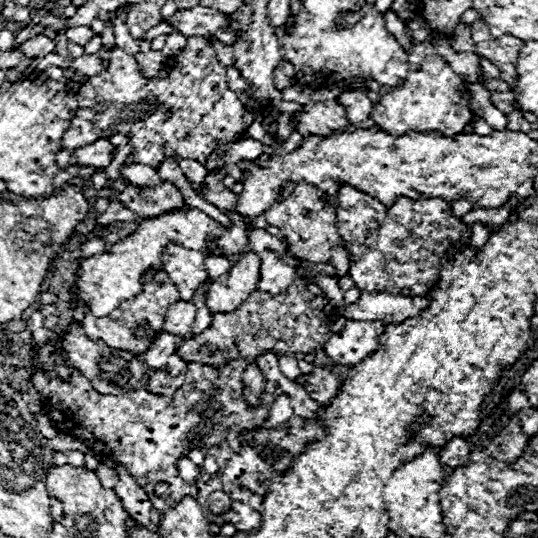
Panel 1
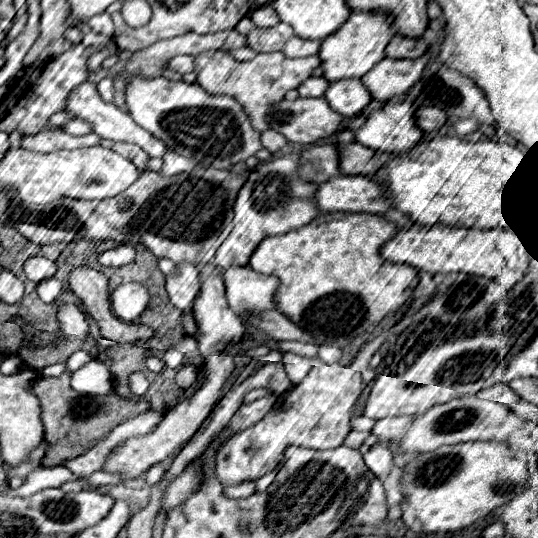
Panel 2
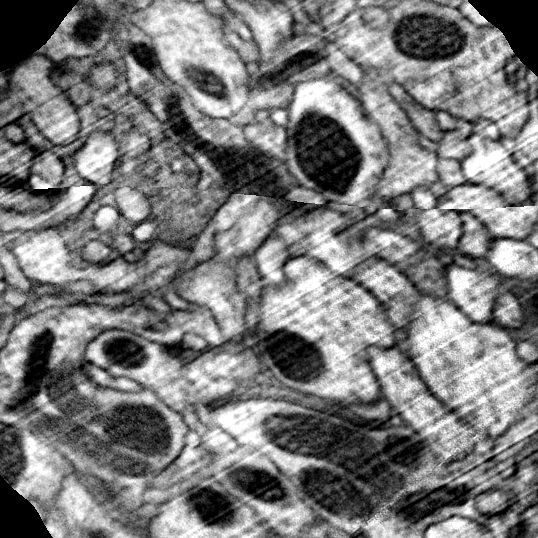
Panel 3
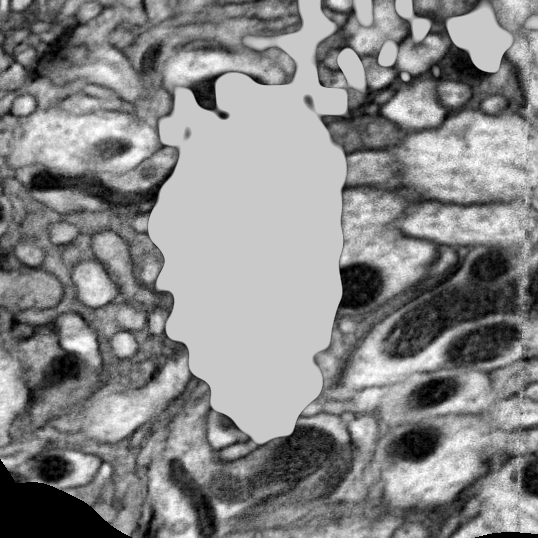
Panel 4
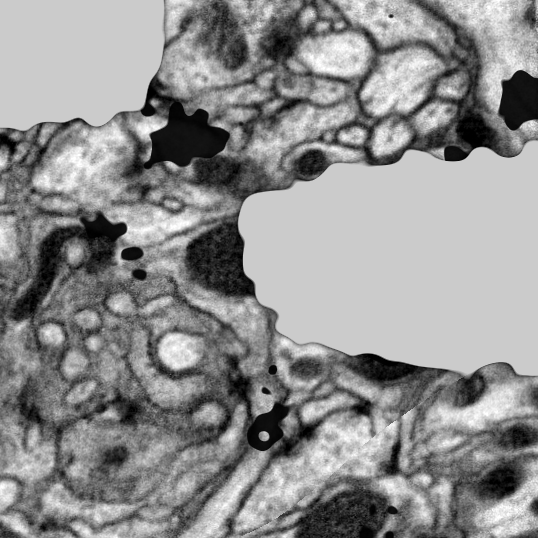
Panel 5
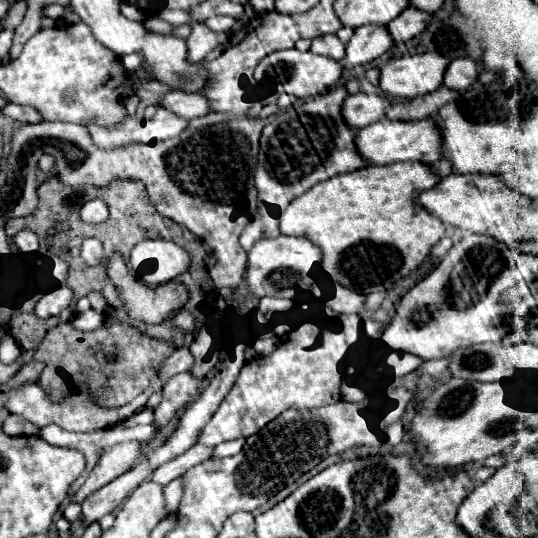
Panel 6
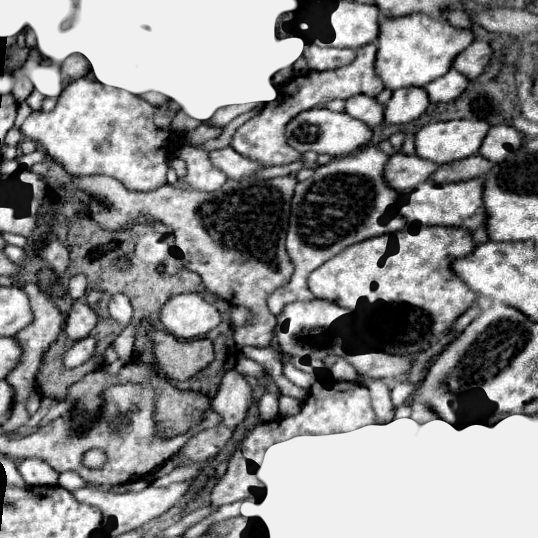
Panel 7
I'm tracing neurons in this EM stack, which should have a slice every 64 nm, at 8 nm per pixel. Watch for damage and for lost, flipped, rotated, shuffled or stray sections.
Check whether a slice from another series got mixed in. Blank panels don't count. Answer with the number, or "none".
1

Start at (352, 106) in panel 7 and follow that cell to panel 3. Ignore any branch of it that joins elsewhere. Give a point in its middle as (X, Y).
(424, 199)

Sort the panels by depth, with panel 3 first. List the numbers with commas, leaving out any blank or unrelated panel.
3, 4, 2, 5, 6, 7

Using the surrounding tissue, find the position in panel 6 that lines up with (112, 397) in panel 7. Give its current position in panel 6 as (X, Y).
(91, 346)

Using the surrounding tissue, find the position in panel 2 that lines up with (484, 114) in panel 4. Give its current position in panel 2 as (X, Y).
(457, 138)

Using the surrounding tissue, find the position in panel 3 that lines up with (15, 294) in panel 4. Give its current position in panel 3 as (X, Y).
(39, 105)

